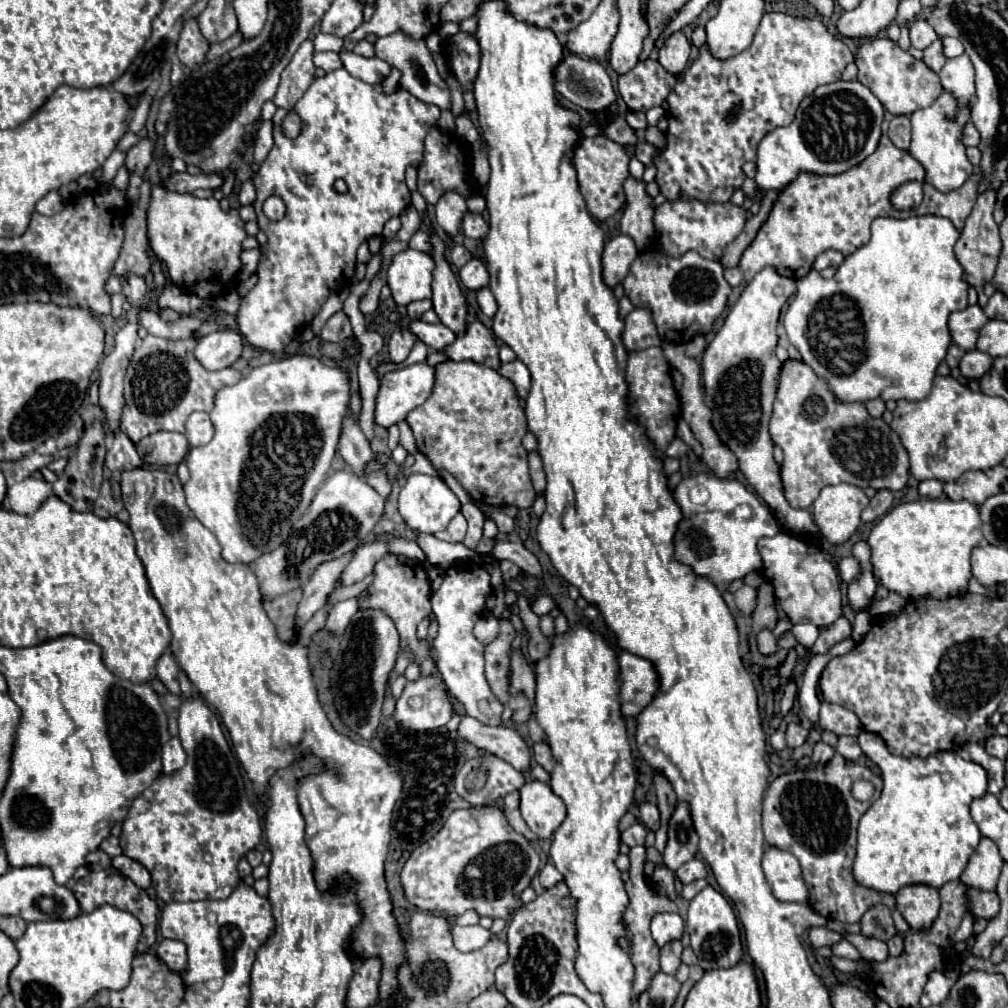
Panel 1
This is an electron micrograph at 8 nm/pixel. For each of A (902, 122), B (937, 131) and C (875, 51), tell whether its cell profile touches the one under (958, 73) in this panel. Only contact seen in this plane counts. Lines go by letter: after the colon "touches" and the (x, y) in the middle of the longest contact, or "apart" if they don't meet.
A: apart
B: touches (956, 98)
C: touches (940, 80)

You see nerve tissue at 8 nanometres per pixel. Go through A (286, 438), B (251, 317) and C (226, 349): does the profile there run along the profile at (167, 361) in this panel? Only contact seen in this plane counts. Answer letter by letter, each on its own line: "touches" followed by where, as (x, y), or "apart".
A: touches (224, 386)
B: apart
C: touches (201, 363)

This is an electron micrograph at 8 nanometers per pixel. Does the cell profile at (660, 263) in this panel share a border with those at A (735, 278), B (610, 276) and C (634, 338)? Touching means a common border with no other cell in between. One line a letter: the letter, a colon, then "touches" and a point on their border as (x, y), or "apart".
A: touches (727, 280)
B: touches (629, 267)
C: touches (652, 320)

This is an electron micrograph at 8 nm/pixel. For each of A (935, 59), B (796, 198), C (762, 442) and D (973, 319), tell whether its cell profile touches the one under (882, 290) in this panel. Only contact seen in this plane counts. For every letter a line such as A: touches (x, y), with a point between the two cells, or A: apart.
A: apart
B: touches (870, 228)
C: touches (787, 303)
D: touches (947, 321)

